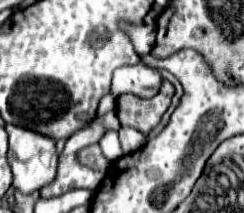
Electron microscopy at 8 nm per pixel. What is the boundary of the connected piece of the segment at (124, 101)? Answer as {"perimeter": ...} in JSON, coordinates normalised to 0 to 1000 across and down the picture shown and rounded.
{"perimeter":[[[672,376],[664,423],[631,460],[566,460],[549,441],[500,441],[475,460],[475,535],[500,592],[533,592],[607,629],[672,545],[713,451],[713,404]]]}

